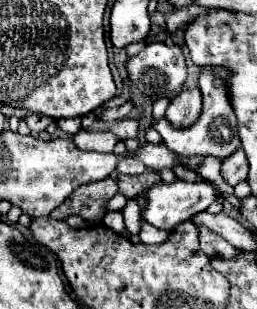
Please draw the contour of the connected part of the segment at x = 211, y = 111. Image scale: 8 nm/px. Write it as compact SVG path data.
M206 68L206 70L200 70L200 90L204 92L204 106L202 106L200 118L194 124L190 124L188 128L174 128L172 124L168 124L168 120L162 120L154 126L160 132L164 144L184 160L188 170L194 170L194 172L200 166L200 160L204 160L206 156L216 156L220 160L226 160L228 156L232 156L232 152L236 152L240 148L236 116L232 112L224 82L218 80Z

